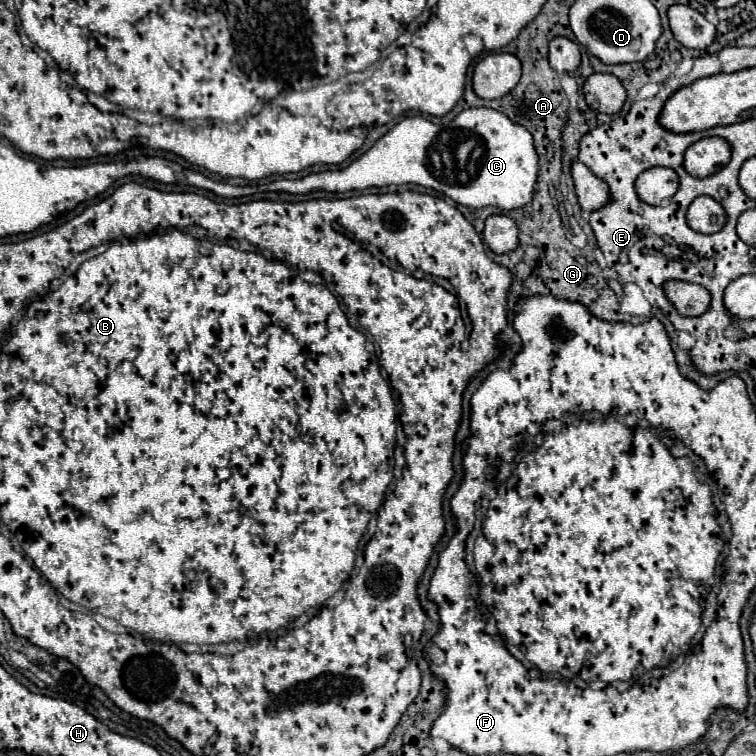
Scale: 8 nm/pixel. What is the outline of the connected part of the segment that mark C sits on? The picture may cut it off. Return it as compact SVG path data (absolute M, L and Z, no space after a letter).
M491 108L463 110L455 120L451 120L445 126L433 124L423 116L409 116L409 118L401 120L399 124L395 124L393 130L389 130L381 140L377 140L377 144L369 152L365 152L361 158L351 162L347 168L309 174L309 176L299 178L299 180L277 180L277 182L271 182L265 186L241 188L241 186L231 186L225 182L211 180L211 178L207 178L199 172L193 172L193 170L185 171L186 183L189 186L209 190L209 192L223 196L223 198L241 198L241 196L249 196L255 192L309 194L315 190L349 192L349 190L365 190L365 188L389 186L389 184L419 184L419 186L425 186L425 188L431 188L437 192L443 192L445 196L449 196L457 204L463 204L469 208L497 206L499 210L513 210L513 208L523 208L525 204L529 204L533 200L533 194L535 194L537 174L539 174L539 158L537 158L537 150L535 150L531 132L525 126L509 120L503 112L497 112Z

